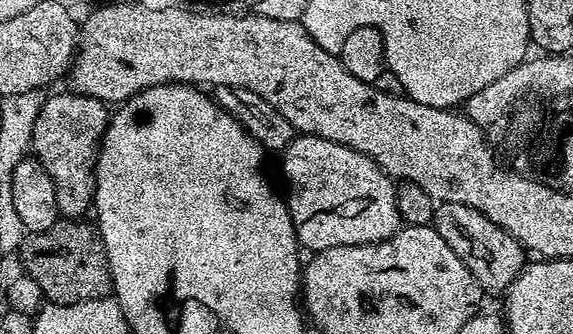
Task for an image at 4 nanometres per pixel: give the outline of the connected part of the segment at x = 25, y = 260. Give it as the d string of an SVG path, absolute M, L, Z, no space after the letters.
M66 218L53 224L43 232L29 233L20 245L22 264L25 275L31 276L40 286L43 297L52 304L75 304L89 300L104 300L111 295L114 283L110 277L108 258L104 250L104 242L100 238L97 227L93 223L85 224L82 218Z

